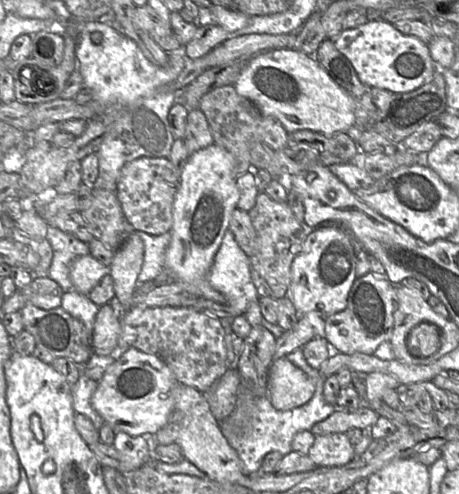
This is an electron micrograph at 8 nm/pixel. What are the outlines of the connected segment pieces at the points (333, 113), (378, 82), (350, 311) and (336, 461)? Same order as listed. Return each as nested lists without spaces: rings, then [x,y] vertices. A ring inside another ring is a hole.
[[[276,49],[252,57],[232,86],[240,96],[249,99],[263,115],[277,119],[287,133],[298,130],[310,130],[323,135],[347,133],[355,124],[355,101],[349,92],[334,82],[313,56],[293,49]]]
[[[381,19],[370,20],[357,28],[343,29],[334,39],[334,45],[351,62],[363,84],[394,94],[419,88],[431,79],[437,69],[428,44],[415,36],[402,34],[393,24]]]
[[[371,272],[355,279],[345,309],[323,319],[321,334],[333,351],[373,354],[382,342],[389,341],[396,309],[395,286],[386,275]]]
[[[346,433],[315,435],[315,441],[307,455],[317,467],[342,466],[356,457]]]

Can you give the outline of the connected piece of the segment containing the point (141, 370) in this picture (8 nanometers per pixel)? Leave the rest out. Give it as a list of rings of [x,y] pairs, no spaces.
[[[130,347],[118,351],[117,359],[108,367],[98,387],[92,395],[92,405],[105,423],[116,432],[125,432],[131,436],[147,436],[152,438],[169,420],[174,410],[173,388],[177,383],[170,368],[159,357]]]

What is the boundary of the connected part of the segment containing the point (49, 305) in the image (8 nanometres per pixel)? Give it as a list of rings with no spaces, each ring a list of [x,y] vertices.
[[[48,277],[33,278],[32,282],[20,290],[26,304],[31,304],[43,310],[61,307],[62,289]]]

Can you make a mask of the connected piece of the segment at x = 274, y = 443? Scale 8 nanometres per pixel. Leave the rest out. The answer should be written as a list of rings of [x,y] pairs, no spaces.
[[[298,348],[298,349],[294,350],[293,352],[288,354],[286,356],[286,358],[293,365],[295,365],[296,367],[301,369],[304,373],[306,373],[315,382],[314,394],[307,403],[305,403],[304,405],[302,405],[300,407],[296,407],[294,409],[287,410],[287,411],[276,410],[272,406],[270,399],[269,399],[269,396],[268,396],[268,382],[267,382],[267,395],[254,398],[254,406],[253,406],[253,409],[251,409],[251,413],[250,413],[250,422],[245,427],[245,429],[243,431],[239,431],[236,428],[234,428],[232,426],[232,424],[230,424],[228,422],[228,420],[224,420],[224,421],[219,423],[219,427],[220,427],[222,434],[225,436],[225,438],[228,440],[229,444],[237,452],[240,460],[243,463],[244,470],[248,474],[258,474],[261,470],[261,466],[262,466],[263,459],[264,459],[265,455],[271,451],[278,451],[283,456],[286,454],[289,454],[292,451],[292,440],[298,432],[306,431],[306,430],[310,431],[314,424],[326,419],[337,409],[335,406],[329,404],[325,400],[324,394],[323,394],[323,383],[324,383],[325,378],[323,378],[320,375],[320,373],[317,369],[312,368],[307,363],[307,361],[305,360],[302,349]]]

